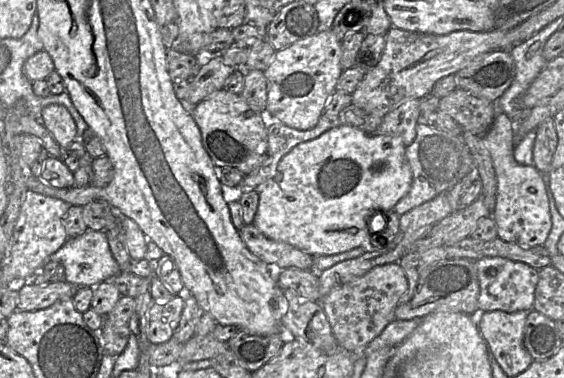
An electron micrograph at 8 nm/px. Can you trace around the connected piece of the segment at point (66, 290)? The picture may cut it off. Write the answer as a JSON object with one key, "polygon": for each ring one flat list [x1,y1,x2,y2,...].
{"polygon":[[66,280,43,286,28,281,24,285,18,285,17,310,36,311,47,308,60,299,73,298,78,288]]}

